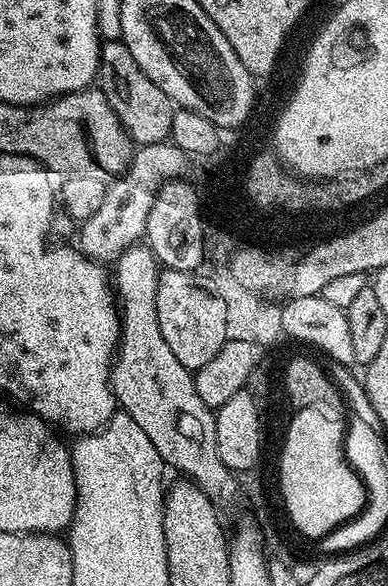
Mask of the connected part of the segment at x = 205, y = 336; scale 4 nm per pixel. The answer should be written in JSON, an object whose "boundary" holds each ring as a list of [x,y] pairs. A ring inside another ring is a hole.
{"boundary":[[[165,268],[158,275],[155,314],[159,314],[159,331],[163,333],[167,346],[171,346],[171,354],[175,354],[185,368],[196,370],[207,366],[207,362],[211,362],[211,358],[215,358],[225,345],[226,307],[222,300],[210,296],[199,282],[192,280],[193,272],[188,272],[185,277],[180,277],[179,272]]]}

